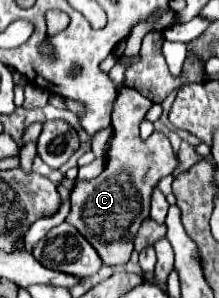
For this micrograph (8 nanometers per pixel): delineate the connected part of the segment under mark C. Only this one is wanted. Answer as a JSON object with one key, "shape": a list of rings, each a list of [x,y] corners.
{"shape":[[[124,88],[112,112],[114,138],[106,152],[106,166],[102,174],[94,180],[80,182],[72,188],[70,214],[66,222],[72,224],[100,254],[104,266],[126,264],[132,254],[132,238],[140,228],[140,222],[148,218],[152,186],[166,174],[172,174],[178,166],[178,156],[174,154],[170,140],[162,132],[152,132],[150,138],[142,140],[138,126],[140,120],[150,110],[152,102],[132,88]]]}

